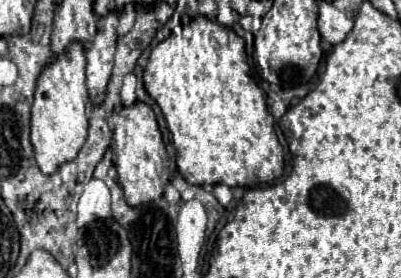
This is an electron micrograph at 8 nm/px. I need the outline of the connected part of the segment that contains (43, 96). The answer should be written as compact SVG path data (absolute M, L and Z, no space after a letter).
M71 44L65 54L57 56L53 62L47 64L47 68L41 72L37 80L37 90L35 90L35 102L31 108L31 144L35 150L35 160L37 166L41 168L43 174L51 176L55 174L65 162L71 162L79 150L83 148L87 140L87 88L85 88L85 52L81 44Z

